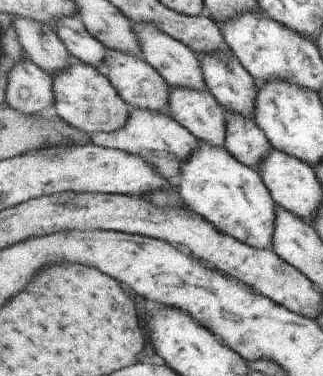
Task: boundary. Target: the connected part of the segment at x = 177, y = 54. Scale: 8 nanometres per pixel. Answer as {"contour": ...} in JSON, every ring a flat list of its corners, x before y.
{"contour":[[135,22,135,31,141,39,141,49,143,49,144,60,163,75,171,87,185,87,185,89,196,89,197,91,209,91,205,85,203,77,203,67,201,67,200,57,192,50,173,39,171,35,163,33,155,23]]}

